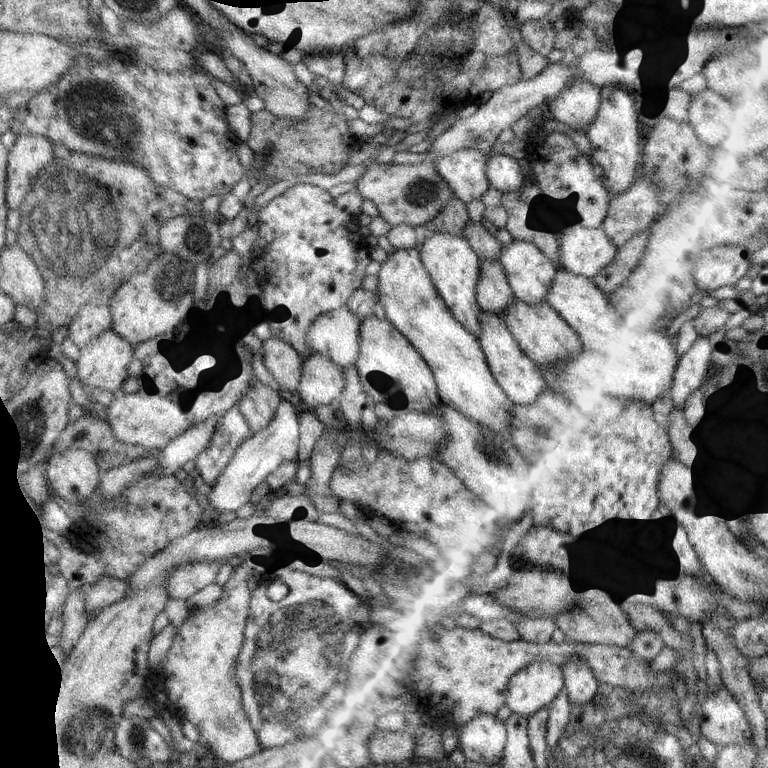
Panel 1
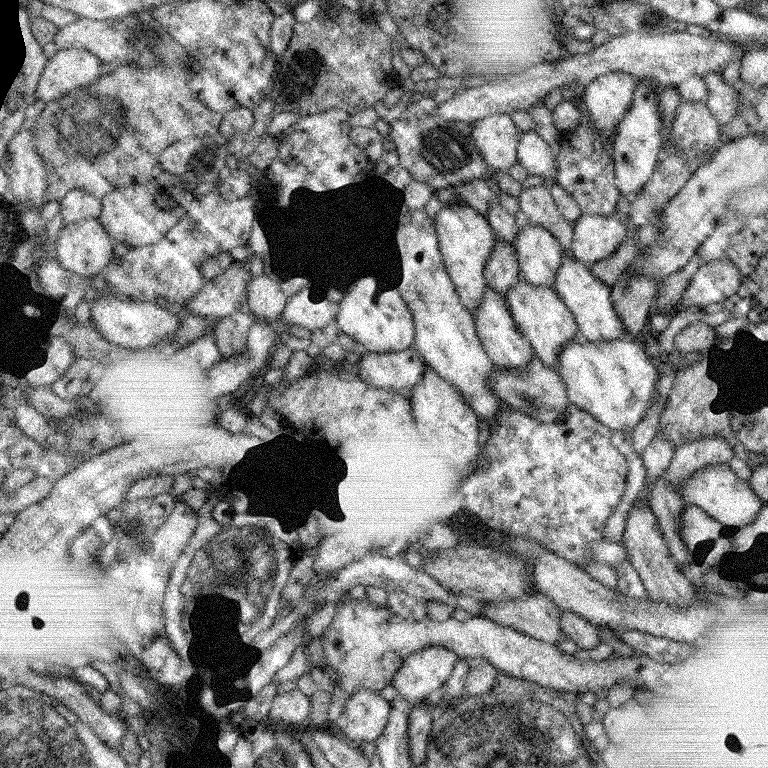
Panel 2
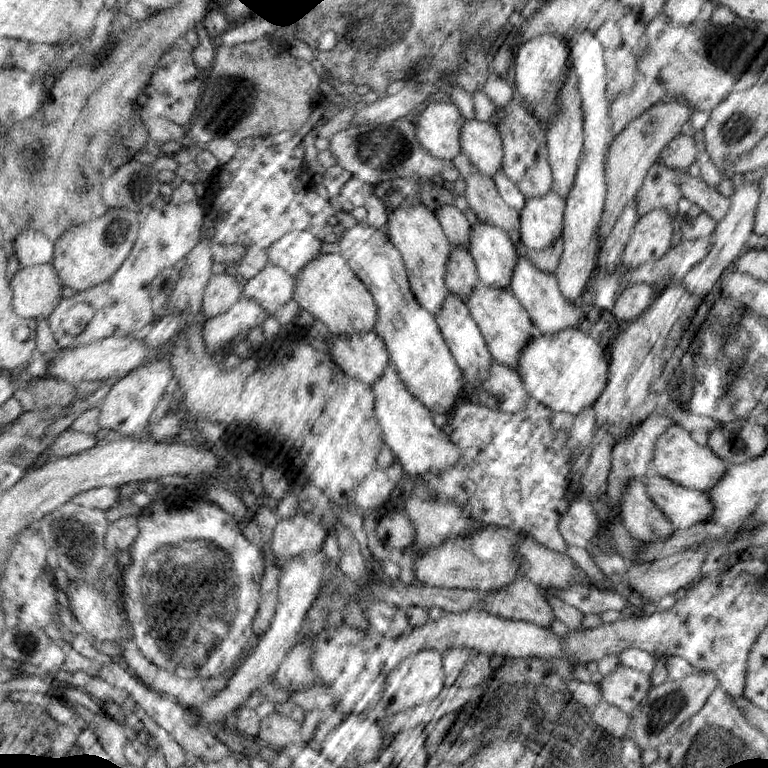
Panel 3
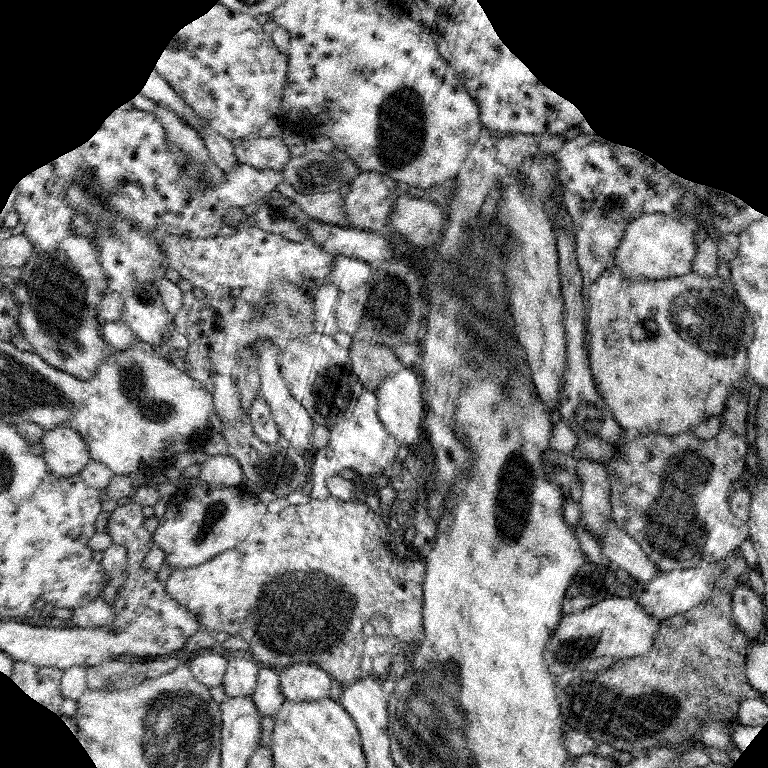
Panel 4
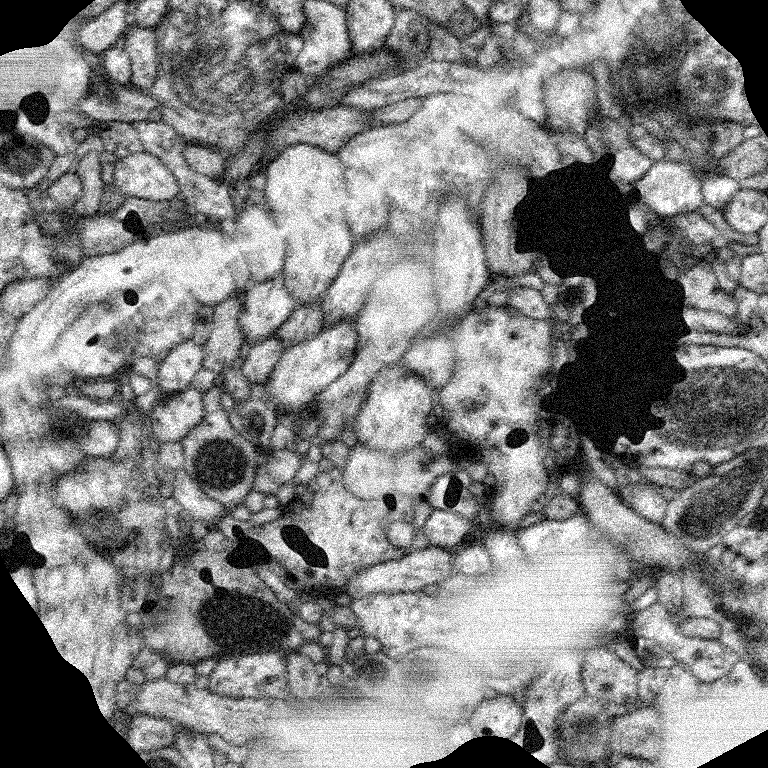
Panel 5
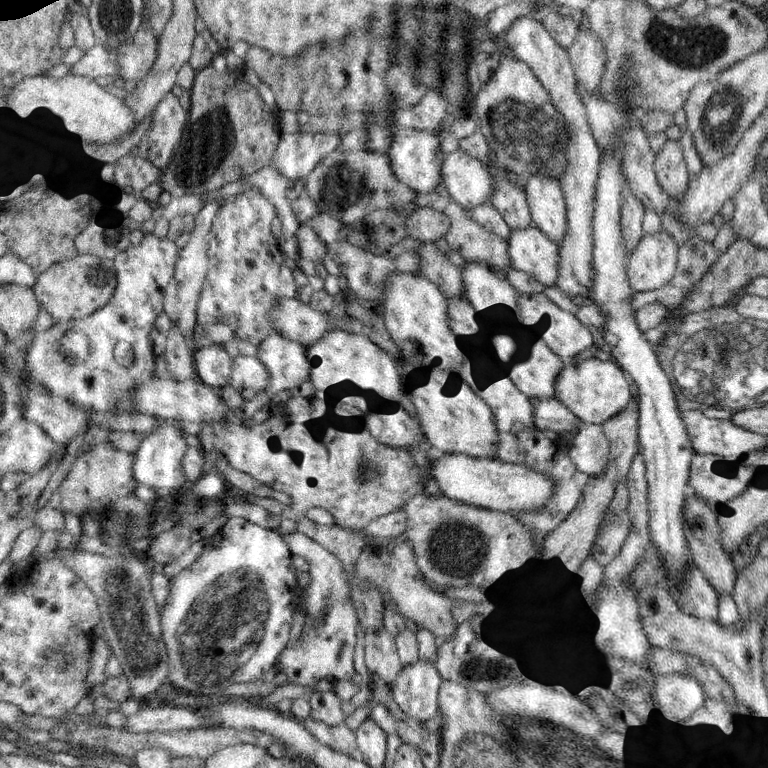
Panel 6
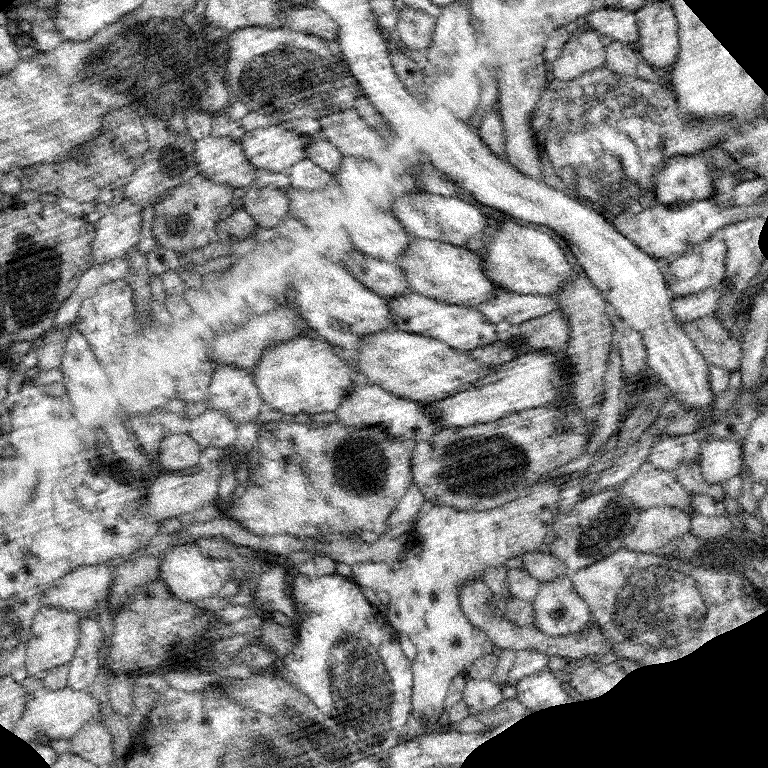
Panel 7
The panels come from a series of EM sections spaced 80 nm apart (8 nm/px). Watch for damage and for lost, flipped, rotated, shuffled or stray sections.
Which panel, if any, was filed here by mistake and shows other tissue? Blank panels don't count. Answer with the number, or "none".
4

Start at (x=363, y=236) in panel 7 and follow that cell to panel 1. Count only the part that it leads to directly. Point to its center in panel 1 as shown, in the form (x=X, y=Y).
(x=528, y=269)

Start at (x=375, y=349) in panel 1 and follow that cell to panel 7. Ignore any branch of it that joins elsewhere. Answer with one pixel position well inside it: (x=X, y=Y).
(x=305, y=376)

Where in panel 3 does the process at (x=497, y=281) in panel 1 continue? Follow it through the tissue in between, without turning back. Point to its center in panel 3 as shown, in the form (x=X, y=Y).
(x=462, y=275)

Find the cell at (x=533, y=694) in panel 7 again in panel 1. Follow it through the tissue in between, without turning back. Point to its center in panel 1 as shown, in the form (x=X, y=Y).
(x=484, y=742)

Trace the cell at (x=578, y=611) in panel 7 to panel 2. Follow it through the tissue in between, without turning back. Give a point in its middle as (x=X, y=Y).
(x=426, y=671)

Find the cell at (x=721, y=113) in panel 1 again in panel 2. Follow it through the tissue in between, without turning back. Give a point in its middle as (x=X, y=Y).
(x=723, y=100)

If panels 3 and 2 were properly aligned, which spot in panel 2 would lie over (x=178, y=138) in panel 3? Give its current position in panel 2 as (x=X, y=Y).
(x=244, y=118)

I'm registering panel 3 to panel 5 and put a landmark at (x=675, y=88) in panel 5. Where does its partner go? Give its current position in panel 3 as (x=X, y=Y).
(x=507, y=724)

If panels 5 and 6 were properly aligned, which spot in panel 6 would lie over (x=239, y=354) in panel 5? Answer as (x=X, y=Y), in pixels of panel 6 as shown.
(x=447, y=240)

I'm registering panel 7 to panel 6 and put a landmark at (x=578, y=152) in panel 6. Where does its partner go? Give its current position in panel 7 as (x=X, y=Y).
(x=333, y=62)

